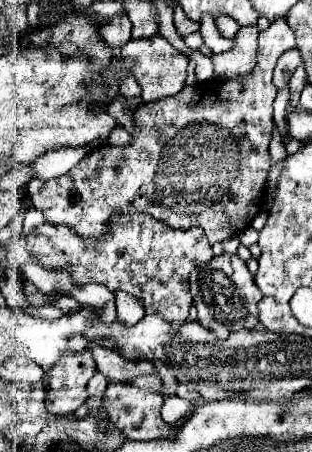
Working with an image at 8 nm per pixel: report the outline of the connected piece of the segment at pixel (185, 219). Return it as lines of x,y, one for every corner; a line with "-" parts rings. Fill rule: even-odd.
275,19
271,23
269,29
259,33
259,49
257,49
257,65
253,67
253,71
249,71
249,75
237,75
237,77
227,77
223,81
219,79
211,79
205,83
197,83
195,87
183,87
177,95
169,97
169,99
159,99
153,103
143,105
141,109
135,111
135,131
133,131
133,139
129,145
123,147
115,147
115,145
105,145
99,147
95,151
91,151
89,155
85,155
67,175
51,179
51,181
41,181
41,179
31,179
29,181
29,197
35,209
39,209
45,219
53,225
65,225
69,229
73,229
73,233
77,233
81,239
85,239
85,243
99,243
101,237
105,235
105,231
109,229
109,219
113,215
121,215
121,213
149,213
153,215
157,221
173,227
173,229
189,229
189,227
201,227
209,239
209,245
213,245
215,241
225,241
233,235
239,235
245,231
247,225
251,225
253,217
259,213
261,203
263,203
263,191
265,191
265,183
267,183
267,175
265,171
269,171
271,167
271,153
269,153
269,143
271,143
271,133
273,133
273,109
271,103
275,99
275,85
273,85
273,69
275,63
279,59
279,55
287,49
295,47
295,35
291,31
291,27
287,25
285,19

